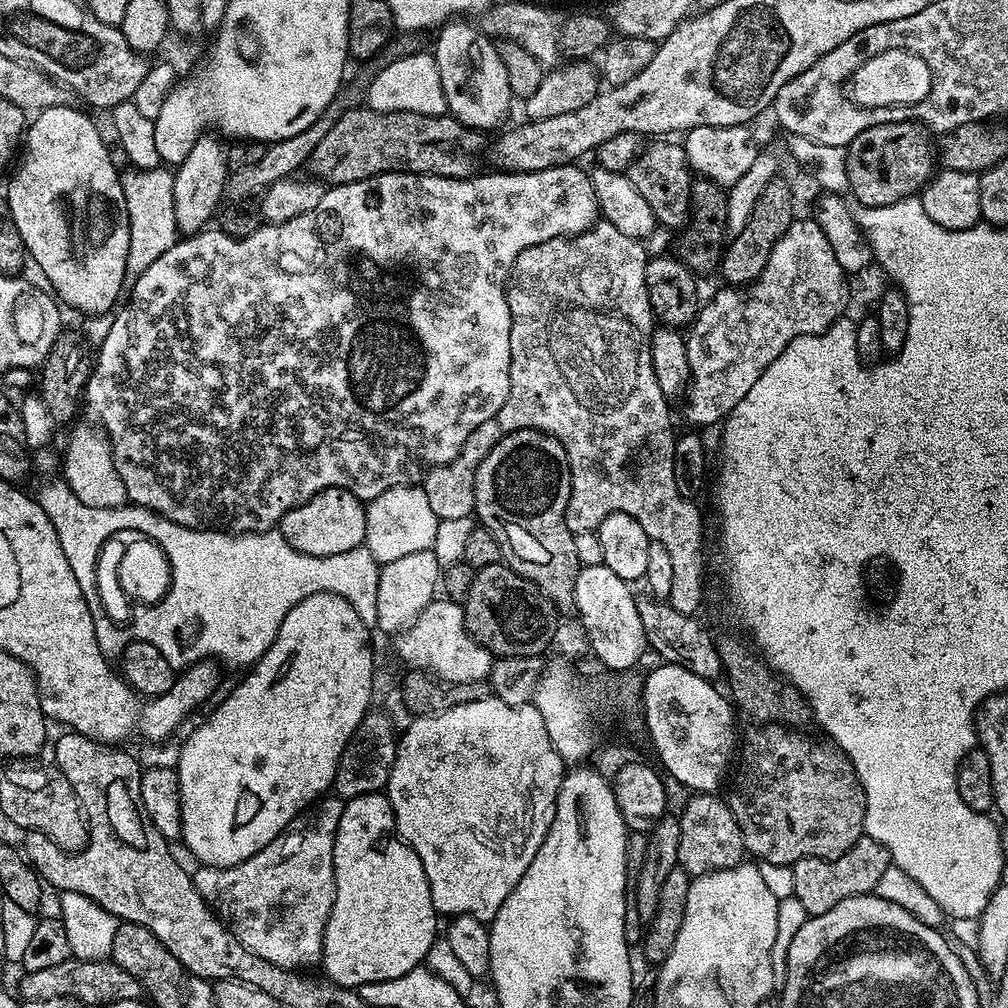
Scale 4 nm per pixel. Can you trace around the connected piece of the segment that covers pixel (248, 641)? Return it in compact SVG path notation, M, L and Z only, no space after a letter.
M54 478L45 484L48 485L38 493L40 505L42 510L46 510L46 518L50 518L50 526L54 526L58 542L62 542L62 554L66 554L70 570L74 570L74 578L78 578L78 586L82 586L82 594L93 610L98 606L94 586L94 561L98 552L102 550L102 542L106 541L112 531L116 528L135 529L141 537L161 545L166 550L171 564L175 565L174 586L170 587L170 594L167 595L167 599L162 600L160 608L155 608L151 612L150 622L142 626L142 631L144 639L151 642L162 654L162 658L166 658L166 662L170 662L170 666L177 670L183 670L200 660L217 658L216 656L221 656L232 664L245 664L244 666L255 664L260 655L274 642L286 614L290 614L290 610L294 610L298 602L319 592L329 592L346 598L346 602L354 606L358 618L362 618L368 629L375 629L378 618L378 582L381 565L405 557L406 554L431 548L442 566L457 564L463 559L466 543L476 527L475 519L468 514L462 518L440 521L434 514L430 501L426 499L423 487L415 483L400 484L397 488L378 494L378 498L367 501L364 510L366 534L363 546L346 550L342 554L315 556L294 550L294 546L290 546L290 542L286 542L284 535L278 530L229 534L202 528L187 528L148 508L121 506L95 509L94 506L86 506L86 502L82 502L78 494L70 490L70 486L63 478Z

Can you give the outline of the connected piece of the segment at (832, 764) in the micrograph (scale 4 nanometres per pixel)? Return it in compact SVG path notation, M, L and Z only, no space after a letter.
M774 722L756 728L745 736L743 733L738 752L744 755L744 761L732 780L732 789L726 793L728 809L742 830L745 849L751 855L753 852L757 861L789 866L797 864L803 856L833 860L846 854L865 835L868 818L866 794L850 758L827 738L815 740Z

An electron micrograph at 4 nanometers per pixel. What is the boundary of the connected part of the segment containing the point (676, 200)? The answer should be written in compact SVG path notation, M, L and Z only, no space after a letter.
M660 138L641 151L640 156L628 167L626 173L628 181L646 198L650 210L656 215L657 221L673 230L679 230L688 223L690 209L690 190L694 179L693 173L688 167L688 159L684 153L683 143L676 142L668 138Z

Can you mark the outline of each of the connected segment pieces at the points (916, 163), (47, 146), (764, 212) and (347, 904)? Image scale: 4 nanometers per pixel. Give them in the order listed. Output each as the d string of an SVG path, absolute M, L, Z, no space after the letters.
M914 120L887 123L870 126L846 147L850 192L856 195L854 200L857 205L885 208L915 197L934 175L934 140L932 144L933 137L926 131L925 125Z
M58 106L48 108L44 112L35 113L36 120L27 125L26 135L22 140L22 156L24 161L20 164L20 169L12 176L12 181L8 184L6 199L8 209L14 218L14 226L18 226L18 234L22 234L24 251L34 263L40 267L40 272L52 283L51 291L61 305L69 304L72 308L77 308L80 312L89 312L92 316L100 316L103 312L111 313L117 307L116 299L120 292L125 291L124 275L126 274L126 254L130 250L130 222L128 221L128 211L126 210L126 198L122 194L121 173L116 172L116 164L112 161L110 148L102 144L98 138L98 131L95 129L95 122L91 115L79 112L76 106Z
M777 178L766 182L766 190L762 190L762 194L758 194L758 202L754 202L754 210L750 214L746 226L742 226L740 233L731 237L720 261L719 275L724 275L728 279L725 281L729 285L747 286L751 284L760 277L766 262L770 262L770 254L774 250L778 238L782 238L782 234L786 234L786 230L793 222L791 192L792 185L787 179L784 181L783 178Z
M383 791L362 794L347 801L334 838L336 897L324 931L323 975L342 988L359 990L363 984L402 978L428 959L430 946L438 939L438 913L432 901L430 882L422 862L410 845L396 833L394 810Z

